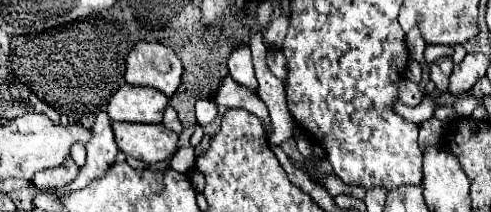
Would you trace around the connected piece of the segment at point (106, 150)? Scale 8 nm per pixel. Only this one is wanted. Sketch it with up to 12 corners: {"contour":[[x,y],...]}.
{"contour":[[96,115],[86,165],[58,195],[84,189],[116,161],[110,117]]}

